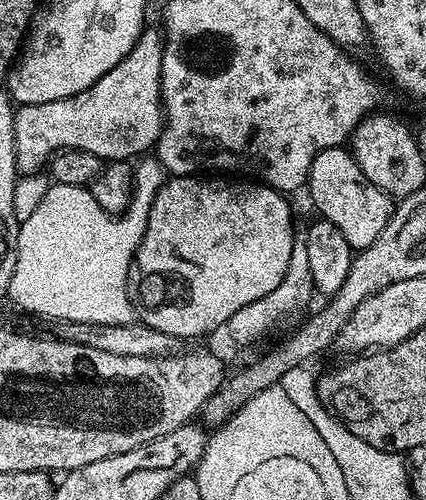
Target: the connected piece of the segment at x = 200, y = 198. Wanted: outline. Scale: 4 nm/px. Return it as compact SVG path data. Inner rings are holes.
M171 176L169 179L163 180L150 208L144 239L134 253L134 264L131 265L126 276L126 294L130 296L130 301L134 305L137 320L156 331L164 331L164 335L172 335L179 339L202 337L205 333L220 328L221 325L223 328L230 322L232 315L236 315L236 311L240 311L240 307L248 307L248 303L256 303L256 299L264 299L264 295L268 295L268 291L274 290L280 284L280 279L284 279L284 271L288 271L288 259L292 259L292 243L296 239L296 233L294 233L295 210L292 208L291 202L271 185L255 183L250 179L234 179L231 180L234 182L229 185L226 181L205 181L202 177L205 176Z

